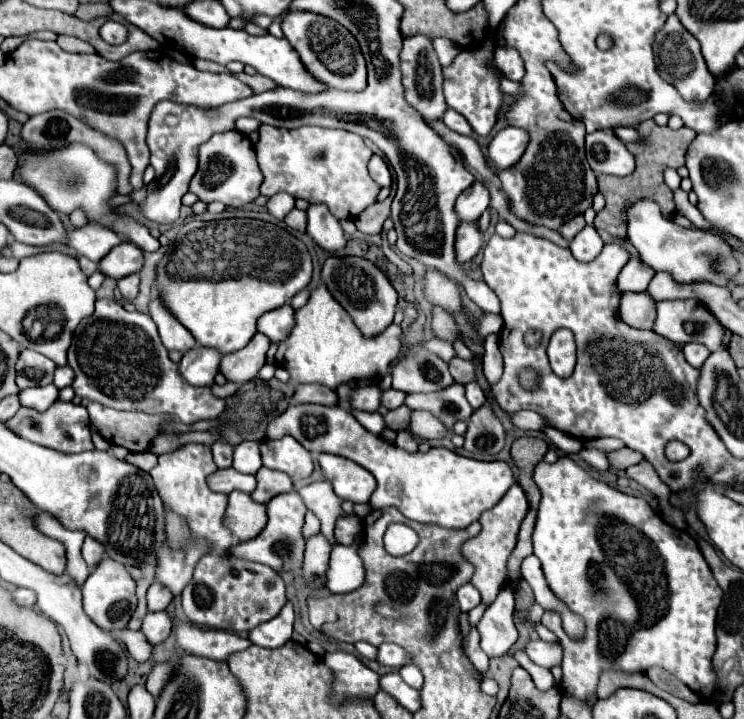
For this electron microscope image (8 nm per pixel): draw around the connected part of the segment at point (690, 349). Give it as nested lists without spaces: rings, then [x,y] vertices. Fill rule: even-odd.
[[[686,344],[684,348],[682,348],[682,352],[684,352],[684,356],[686,356],[686,360],[694,366],[694,368],[700,368],[702,364],[704,364],[704,360],[710,356],[710,350],[704,346],[704,344]]]

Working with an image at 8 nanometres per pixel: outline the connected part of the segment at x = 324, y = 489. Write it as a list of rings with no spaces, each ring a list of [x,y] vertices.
[[[325,480],[322,484],[310,484],[299,490],[299,494],[308,510],[314,510],[314,514],[322,522],[322,532],[336,544],[334,540],[334,524],[340,516],[346,516],[342,510],[342,501],[334,493],[332,485]]]

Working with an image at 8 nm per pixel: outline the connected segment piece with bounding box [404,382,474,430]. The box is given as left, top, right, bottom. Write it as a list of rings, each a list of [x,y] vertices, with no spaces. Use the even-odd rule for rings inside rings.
[[[454,382],[450,388],[428,392],[428,394],[408,394],[406,402],[412,410],[428,410],[438,420],[442,420],[450,430],[458,420],[468,420],[472,416],[472,408],[464,398],[464,386]]]

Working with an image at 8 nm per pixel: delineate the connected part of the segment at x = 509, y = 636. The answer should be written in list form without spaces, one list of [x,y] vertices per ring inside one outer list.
[[[502,586],[498,598],[490,604],[484,612],[482,620],[478,622],[478,630],[482,636],[482,650],[490,658],[500,658],[508,654],[512,644],[518,638],[514,620],[512,620],[512,588]]]

